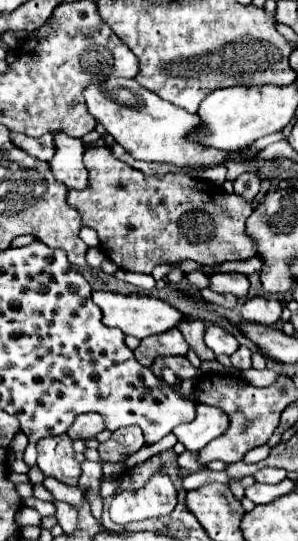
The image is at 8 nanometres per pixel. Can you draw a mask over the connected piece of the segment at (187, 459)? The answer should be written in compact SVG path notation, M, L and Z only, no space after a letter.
M185 450L182 454L178 455L178 464L181 468L185 468L191 472L197 472L205 466L197 462L198 452L190 452Z

